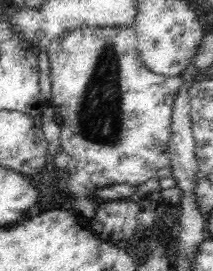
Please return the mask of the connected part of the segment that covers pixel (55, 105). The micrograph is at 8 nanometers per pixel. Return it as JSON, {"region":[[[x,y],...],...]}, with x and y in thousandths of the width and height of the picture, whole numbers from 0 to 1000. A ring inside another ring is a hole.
{"region":[[[399,100],[371,111],[347,111],[305,122],[291,137],[258,144],[216,181],[207,181],[221,214],[230,214],[230,236],[239,236],[235,292],[244,299],[239,365],[221,376],[221,387],[249,399],[254,443],[286,472],[282,517],[291,550],[305,554],[329,576],[324,609],[291,635],[296,657],[315,661],[315,690],[347,727],[347,771],[408,804],[423,804],[441,790],[441,771],[465,756],[465,727],[441,727],[432,705],[469,690],[502,690],[516,683],[653,683],[681,675],[742,649],[737,631],[765,624],[779,613],[798,613],[803,587],[789,568],[789,513],[803,498],[808,458],[808,410],[822,380],[822,343],[873,310],[854,280],[793,280],[737,277],[690,258],[690,247],[671,244],[662,210],[648,188],[648,155],[638,144],[638,118],[624,103],[465,103],[465,100]]]}

